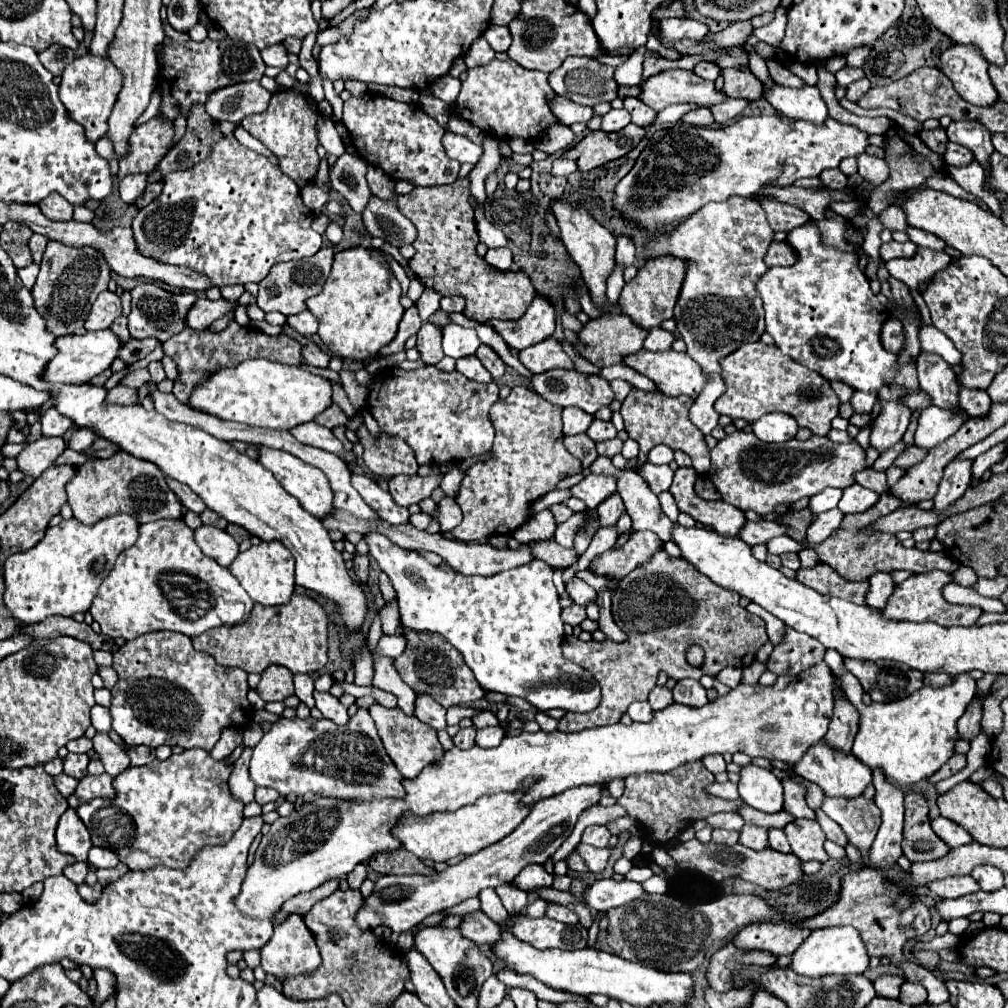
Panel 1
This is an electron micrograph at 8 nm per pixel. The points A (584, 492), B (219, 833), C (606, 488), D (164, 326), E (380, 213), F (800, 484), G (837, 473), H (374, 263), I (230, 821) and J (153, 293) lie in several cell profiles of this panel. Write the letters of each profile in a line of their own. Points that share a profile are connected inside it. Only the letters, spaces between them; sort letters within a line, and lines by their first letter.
A C
B I
D J
E
F G
H

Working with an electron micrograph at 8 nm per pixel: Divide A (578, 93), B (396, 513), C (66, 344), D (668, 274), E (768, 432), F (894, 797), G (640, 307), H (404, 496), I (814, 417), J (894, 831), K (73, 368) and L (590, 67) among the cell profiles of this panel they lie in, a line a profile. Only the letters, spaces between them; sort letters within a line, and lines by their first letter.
A L
B
C K
D G
E
F J
H
I

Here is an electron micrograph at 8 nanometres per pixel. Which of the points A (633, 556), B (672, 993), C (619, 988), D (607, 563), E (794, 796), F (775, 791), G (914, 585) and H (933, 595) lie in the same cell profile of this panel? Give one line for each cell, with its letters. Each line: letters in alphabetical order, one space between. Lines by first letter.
A D
B C
E
F
G H

